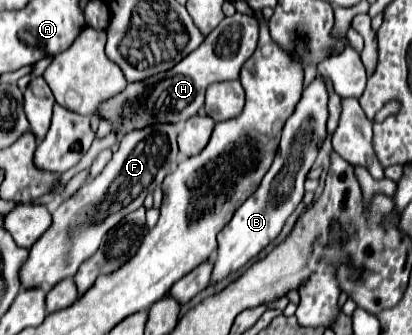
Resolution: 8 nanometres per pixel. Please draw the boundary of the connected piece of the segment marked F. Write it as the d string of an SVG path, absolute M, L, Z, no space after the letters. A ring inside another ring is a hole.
M155 125L127 133L103 173L83 185L73 197L55 209L51 227L33 243L27 261L19 269L21 289L41 287L49 291L59 281L73 277L79 265L97 251L103 235L113 229L127 213L141 207L145 195L153 193L165 175L175 169L177 153L175 125Z

